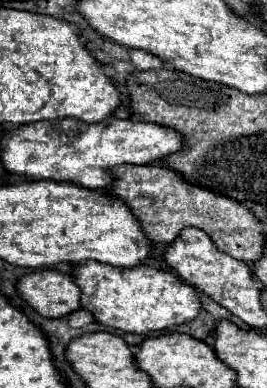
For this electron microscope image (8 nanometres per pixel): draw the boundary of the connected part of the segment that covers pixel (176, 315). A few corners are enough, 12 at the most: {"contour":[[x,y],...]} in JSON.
{"contour":[[73,266],[81,308],[133,334],[199,314],[197,290],[151,266]]}

